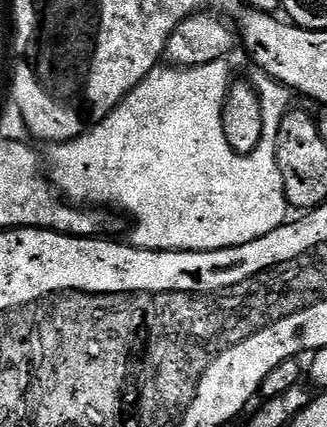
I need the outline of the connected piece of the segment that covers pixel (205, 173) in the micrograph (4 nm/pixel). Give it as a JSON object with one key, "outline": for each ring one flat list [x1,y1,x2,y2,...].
{"outline":[[224,60,216,61,215,63,207,63,206,65,200,65,199,67,191,67,186,69,184,67,168,67,169,69,164,69,164,67,158,67,153,69,146,77,137,84,132,91,125,96,121,102,109,112,98,123,85,130,83,135,79,135,73,141,62,141,60,143,54,144,53,149,49,153,49,161,47,157,47,176,54,189,57,190,58,194,64,200,78,206,78,207,110,207,109,205,118,205,125,213,130,213,131,216,137,220,137,226,133,229,133,238,131,238,132,244,137,247,147,247,151,251,159,251,160,253,206,253,207,251,219,251,220,249,230,249,231,247,239,247,243,243,251,243,255,239,259,239,263,235,267,235,271,231,275,231,280,225,286,224,287,217,285,217,285,212,290,212,291,206,287,198,285,198,285,180,283,175,279,171,279,163,277,162,277,152,271,147,259,147,254,151,254,153,240,154,233,150,232,147,227,143,227,139,223,135,223,123,221,122,221,106,223,100,227,94,229,94,229,87,231,84,231,76,229,77,229,69,225,66,226,62]]}

